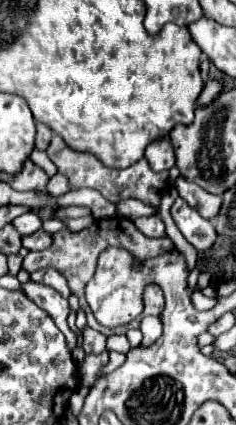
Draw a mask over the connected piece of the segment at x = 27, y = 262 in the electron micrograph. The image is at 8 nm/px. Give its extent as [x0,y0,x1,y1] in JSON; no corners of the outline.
[21,217,175,337]

